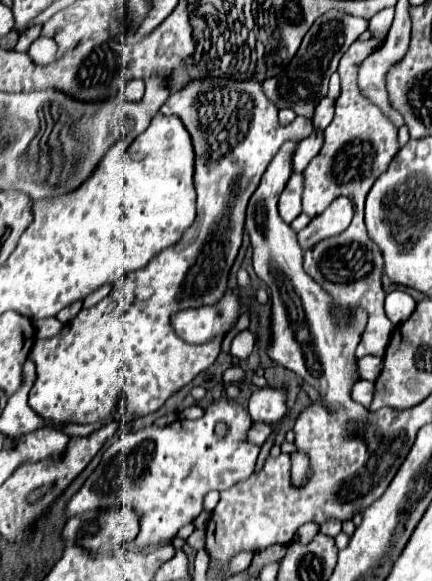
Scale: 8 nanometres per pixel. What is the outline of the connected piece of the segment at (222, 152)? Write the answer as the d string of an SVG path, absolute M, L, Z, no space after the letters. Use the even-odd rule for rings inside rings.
M223 77L189 81L189 85L169 95L159 113L181 117L185 129L189 129L189 137L193 137L197 221L181 235L175 245L153 257L147 267L127 273L123 279L119 279L103 301L99 301L95 307L81 309L79 315L65 325L65 331L61 329L51 339L35 339L33 355L29 353L29 359L35 363L37 379L29 391L29 407L45 421L45 427L61 429L61 425L69 423L95 423L119 409L119 391L125 395L127 411L149 415L217 359L221 353L221 341L189 345L171 327L171 317L181 309L217 305L217 301L227 293L229 271L241 247L245 207L249 197L257 189L261 175L265 173L269 161L277 155L279 147L285 141L301 141L313 133L313 125L303 117L297 117L289 125L279 125L277 107L265 97L261 83L257 81L235 81ZM141 285L153 289L149 299L137 297L135 291Z

